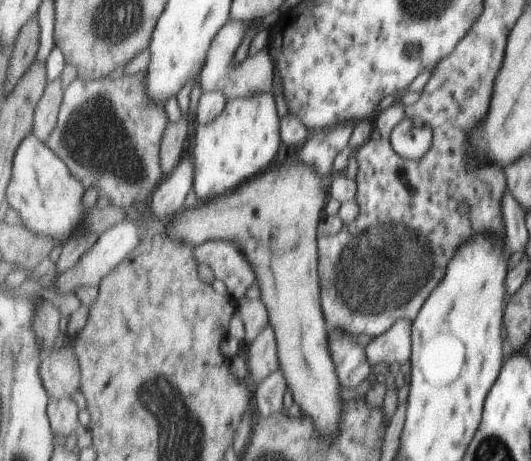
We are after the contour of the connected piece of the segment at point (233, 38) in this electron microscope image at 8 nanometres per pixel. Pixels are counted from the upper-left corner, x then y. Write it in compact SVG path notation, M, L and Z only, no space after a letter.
M231 20L216 35L207 54L207 62L198 79L202 93L211 93L217 89L224 93L228 99L235 99L272 90L272 78L274 78L276 66L274 56L268 47L263 48L253 56L248 56L241 62L236 62L236 50L238 50L238 46L244 38L244 32L248 28L250 28L249 22Z

